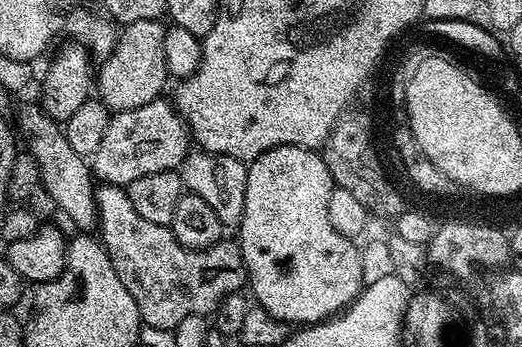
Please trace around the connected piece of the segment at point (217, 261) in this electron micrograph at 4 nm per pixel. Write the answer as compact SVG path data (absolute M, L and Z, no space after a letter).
M101 184L96 187L96 191L101 245L104 246L111 264L115 264L115 272L119 272L123 288L131 292L131 300L135 300L144 325L172 330L186 316L212 315L226 296L238 293L246 285L245 261L236 241L222 240L205 250L192 250L179 244L170 227L151 224L151 220L139 216L139 212L135 212L135 207L131 204L128 189Z

